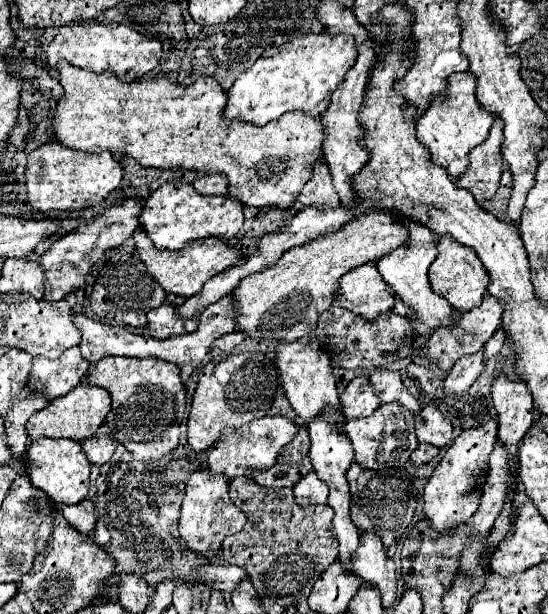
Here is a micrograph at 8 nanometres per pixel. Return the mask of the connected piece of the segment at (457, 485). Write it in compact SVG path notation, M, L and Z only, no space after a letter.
M489 420L479 428L471 428L461 432L453 444L447 448L439 466L433 470L427 486L425 486L425 516L431 520L433 528L445 532L459 522L465 522L473 516L479 506L479 498L483 494L485 476L489 468L489 454L497 444L497 422Z

